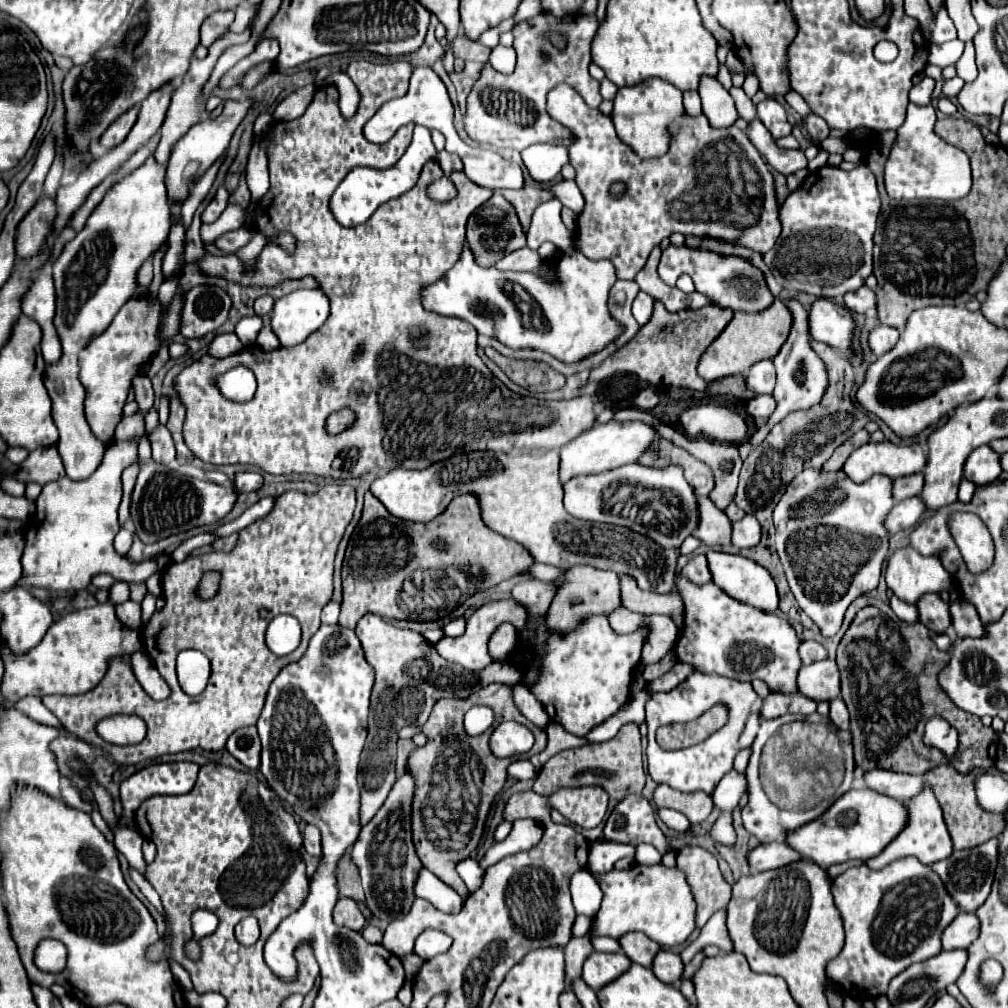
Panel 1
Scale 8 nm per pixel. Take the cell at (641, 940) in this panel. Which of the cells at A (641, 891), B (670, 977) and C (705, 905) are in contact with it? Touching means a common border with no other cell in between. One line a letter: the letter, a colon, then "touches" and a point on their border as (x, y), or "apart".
A: touches (645, 934)
B: touches (653, 957)
C: apart

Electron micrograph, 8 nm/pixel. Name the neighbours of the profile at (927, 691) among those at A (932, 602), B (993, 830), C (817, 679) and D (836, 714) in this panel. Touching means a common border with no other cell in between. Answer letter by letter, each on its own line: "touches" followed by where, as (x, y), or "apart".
A: touches (926, 627)
B: touches (969, 771)
C: touches (839, 676)
D: touches (844, 702)

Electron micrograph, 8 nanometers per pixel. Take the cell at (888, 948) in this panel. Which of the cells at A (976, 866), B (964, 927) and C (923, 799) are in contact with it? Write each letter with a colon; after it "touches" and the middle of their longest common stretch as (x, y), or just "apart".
A: touches (945, 888)
B: touches (943, 931)
C: touches (897, 859)

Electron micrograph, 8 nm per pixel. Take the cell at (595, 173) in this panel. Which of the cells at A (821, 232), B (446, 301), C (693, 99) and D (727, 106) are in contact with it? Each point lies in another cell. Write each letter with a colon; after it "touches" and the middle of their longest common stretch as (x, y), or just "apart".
A: touches (779, 233)
B: touches (598, 260)
C: touches (692, 116)
D: touches (713, 127)

